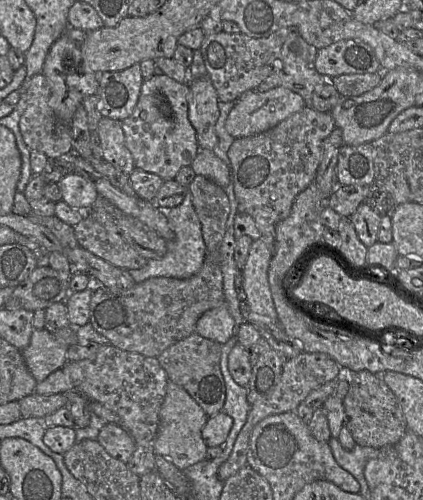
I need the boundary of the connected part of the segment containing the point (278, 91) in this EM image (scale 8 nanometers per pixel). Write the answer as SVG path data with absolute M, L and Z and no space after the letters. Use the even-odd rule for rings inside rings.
M276 87L260 92L250 90L242 94L235 102L225 121L227 132L235 139L249 137L265 132L294 113L306 107L305 100L298 93L285 88Z

